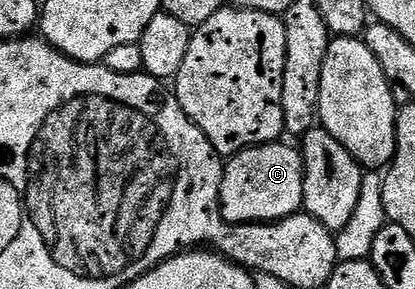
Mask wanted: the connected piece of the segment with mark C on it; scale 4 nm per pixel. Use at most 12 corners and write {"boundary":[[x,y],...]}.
{"boundary":[[249,147],[222,168],[228,223],[303,210],[299,148]]}

